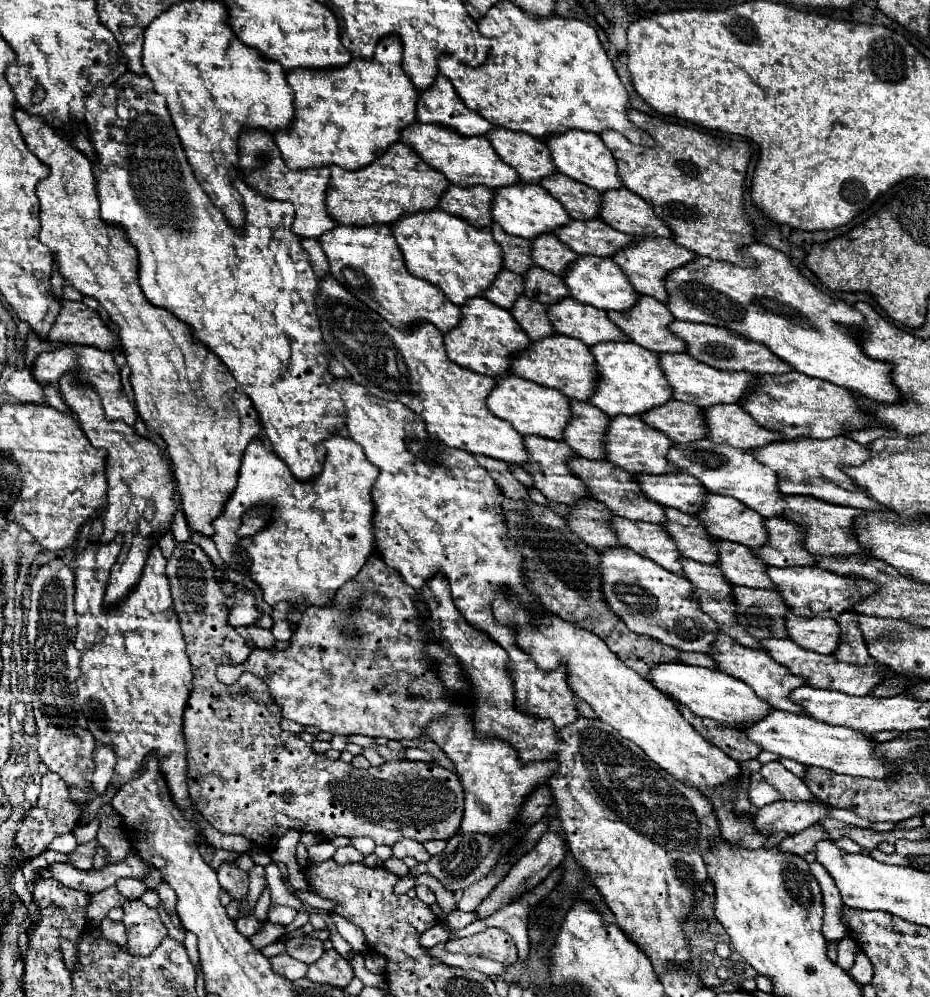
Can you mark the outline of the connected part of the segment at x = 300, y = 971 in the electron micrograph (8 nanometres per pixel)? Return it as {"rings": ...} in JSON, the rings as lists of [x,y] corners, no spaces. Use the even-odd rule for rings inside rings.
{"rings":[[[286,952],[280,956],[272,956],[270,958],[270,966],[274,972],[278,972],[280,976],[284,976],[286,980],[298,980],[306,976],[308,966],[304,962],[298,962],[294,958],[290,958]]]}

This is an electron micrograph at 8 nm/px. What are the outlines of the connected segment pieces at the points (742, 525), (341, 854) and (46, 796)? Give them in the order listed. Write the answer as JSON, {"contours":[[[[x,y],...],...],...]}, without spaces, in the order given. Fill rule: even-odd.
{"contours":[[[[708,494],[698,520],[704,522],[708,534],[714,538],[738,542],[748,548],[762,548],[768,544],[764,518],[756,516],[756,512],[744,508],[744,504],[730,496]]],[[[346,846],[346,848],[338,848],[334,854],[334,862],[336,864],[356,864],[356,862],[364,862],[364,854],[358,852],[354,846]]],[[[48,772],[44,778],[42,778],[42,792],[40,792],[40,798],[38,798],[38,804],[36,808],[32,808],[26,816],[26,820],[22,822],[18,834],[16,834],[16,842],[20,844],[20,850],[34,858],[38,856],[40,852],[44,852],[48,848],[48,844],[60,836],[60,834],[66,834],[66,832],[72,832],[78,822],[80,822],[80,816],[82,816],[82,810],[78,804],[74,804],[70,798],[68,798],[68,786],[66,782],[54,774],[54,772]]]]}

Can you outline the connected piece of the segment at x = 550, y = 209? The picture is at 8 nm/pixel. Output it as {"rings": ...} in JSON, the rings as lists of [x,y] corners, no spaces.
{"rings":[[[516,184],[512,188],[498,188],[494,192],[492,218],[508,234],[520,236],[526,240],[534,240],[542,234],[552,234],[554,230],[566,226],[570,220],[564,206],[556,198],[552,198],[542,186],[536,186],[536,184]]]}

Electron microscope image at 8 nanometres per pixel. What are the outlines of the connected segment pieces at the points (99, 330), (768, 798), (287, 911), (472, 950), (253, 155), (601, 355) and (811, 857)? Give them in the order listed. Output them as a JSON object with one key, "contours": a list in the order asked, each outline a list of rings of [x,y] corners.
{"contours":[[[[62,302],[62,310],[48,334],[50,340],[60,340],[64,344],[72,342],[72,344],[82,344],[82,346],[94,346],[98,350],[118,350],[122,352],[122,346],[118,344],[118,336],[102,322],[102,318],[98,316],[96,310],[88,308],[82,302]]],[[[754,772],[752,778],[750,778],[750,790],[748,790],[748,796],[750,796],[750,802],[752,806],[756,808],[762,808],[766,804],[772,804],[776,800],[780,800],[780,792],[770,786],[760,772]]],[[[270,906],[268,910],[268,922],[272,924],[280,924],[280,926],[288,926],[296,916],[296,910],[290,906]]],[[[486,928],[480,934],[466,936],[466,938],[454,938],[446,942],[448,952],[462,952],[462,954],[478,954],[506,965],[514,963],[518,959],[518,950],[514,940],[508,932],[500,928]]],[[[262,130],[242,132],[240,136],[240,162],[244,166],[244,180],[250,188],[254,188],[260,196],[268,200],[288,200],[296,208],[296,220],[292,224],[292,232],[298,238],[320,238],[324,232],[338,226],[334,218],[326,212],[326,188],[330,180],[330,168],[314,168],[314,170],[290,170],[286,168],[280,150],[276,148],[270,134]]],[[[604,342],[604,344],[592,346],[590,350],[596,358],[596,366],[600,372],[598,388],[596,388],[596,394],[590,398],[590,404],[598,406],[610,418],[620,414],[640,416],[674,398],[672,386],[668,384],[660,368],[660,356],[656,352],[644,350],[634,342]]],[[[814,824],[812,828],[802,830],[794,836],[788,836],[786,840],[782,840],[780,850],[798,854],[798,856],[806,858],[808,862],[814,862],[816,860],[816,844],[822,842],[822,840],[830,840],[830,836],[820,824]]]]}

